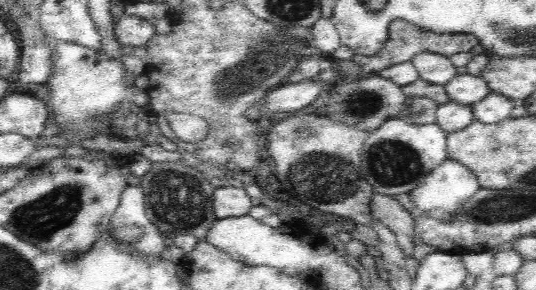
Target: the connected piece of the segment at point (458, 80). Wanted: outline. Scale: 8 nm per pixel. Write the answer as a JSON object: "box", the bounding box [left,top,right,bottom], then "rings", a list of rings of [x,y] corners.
{"box":[445,73,491,106],"rings":[[[456,73],[445,85],[450,100],[472,106],[491,92],[488,83],[481,76]]]}

